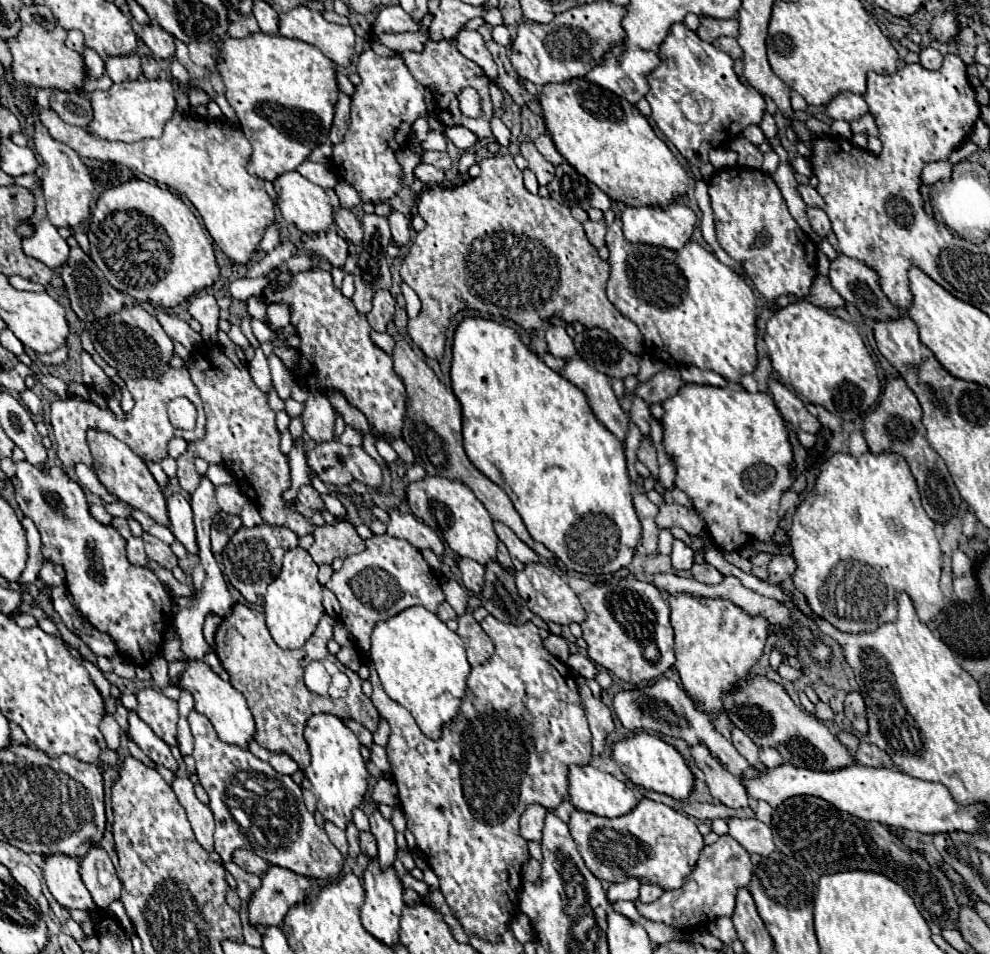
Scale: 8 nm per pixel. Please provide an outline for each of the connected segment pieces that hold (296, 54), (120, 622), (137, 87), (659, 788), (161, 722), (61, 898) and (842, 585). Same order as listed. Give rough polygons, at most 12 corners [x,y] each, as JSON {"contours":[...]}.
{"contours":[[[226,38],[218,72],[274,180],[328,142],[332,62],[312,44]],[[62,468],[10,484],[74,606],[146,665],[172,596]],[[168,78],[126,80],[90,94],[88,132],[158,138],[176,112]],[[648,732],[612,744],[634,786],[686,800],[694,776]],[[138,692],[138,716],[176,746],[178,702]],[[66,854],[44,858],[50,894],[64,908],[94,910],[80,866]],[[836,452],[794,512],[794,586],[860,634],[942,552],[900,454]]]}

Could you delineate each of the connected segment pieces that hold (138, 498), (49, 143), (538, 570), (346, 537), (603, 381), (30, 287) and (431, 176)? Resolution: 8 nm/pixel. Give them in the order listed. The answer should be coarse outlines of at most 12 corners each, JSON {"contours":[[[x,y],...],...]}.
{"contours":[[[90,428],[92,470],[106,490],[158,524],[166,500],[130,446]],[[36,130],[50,222],[90,214],[92,178],[66,144]],[[548,564],[516,572],[528,608],[546,622],[586,618],[578,596]],[[348,522],[314,528],[310,556],[332,564],[362,550]],[[580,358],[562,372],[586,396],[596,418],[624,442],[628,414],[610,378]],[[18,275],[10,276],[14,288],[21,291],[47,292],[50,283],[43,286]],[[418,164],[414,174],[426,186],[444,182],[440,168]]]}

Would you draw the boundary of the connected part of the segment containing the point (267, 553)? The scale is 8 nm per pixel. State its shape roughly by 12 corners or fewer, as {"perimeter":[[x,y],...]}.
{"perimeter":[[240,528],[222,552],[224,574],[264,604],[282,570],[290,528]]}

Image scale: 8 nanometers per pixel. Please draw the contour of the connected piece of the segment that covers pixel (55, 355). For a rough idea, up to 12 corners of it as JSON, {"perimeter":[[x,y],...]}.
{"perimeter":[[68,346],[56,348],[50,354],[36,354],[44,364],[64,364],[68,360]]}

